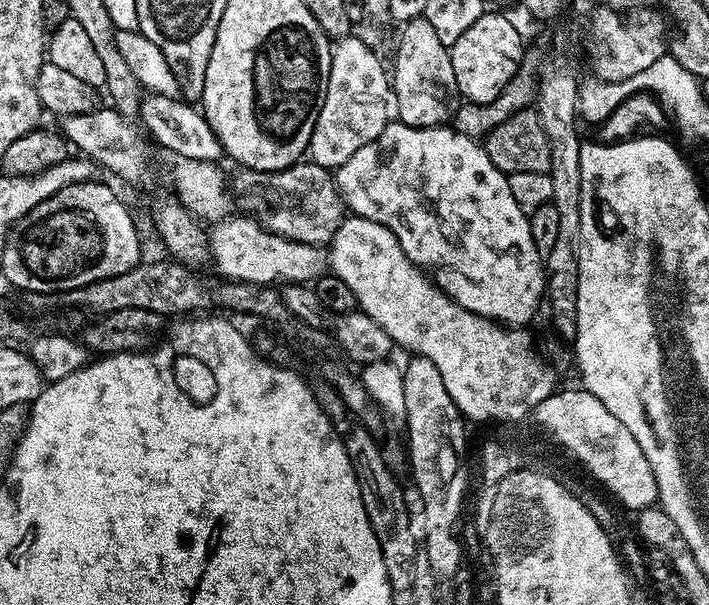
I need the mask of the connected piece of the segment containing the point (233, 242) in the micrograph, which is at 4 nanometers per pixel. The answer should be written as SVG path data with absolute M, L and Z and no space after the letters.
M248 214L229 215L227 220L218 220L211 225L208 232L208 251L211 263L216 263L215 271L225 280L240 281L242 283L275 285L276 279L280 282L307 285L325 275L330 264L330 256L323 247L314 244L303 244L288 240L273 232L267 232L256 219Z

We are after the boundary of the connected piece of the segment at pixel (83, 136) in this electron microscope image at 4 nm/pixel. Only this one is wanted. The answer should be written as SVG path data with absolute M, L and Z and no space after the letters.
M98 106L95 111L86 114L70 114L59 121L59 131L77 153L97 165L109 168L116 176L121 176L128 184L140 184L148 176L148 163L152 160L152 152L148 149L145 133L132 125L129 117L121 114L111 106Z

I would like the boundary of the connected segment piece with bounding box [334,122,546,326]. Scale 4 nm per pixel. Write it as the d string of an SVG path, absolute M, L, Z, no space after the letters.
M389 122L374 142L366 142L366 146L362 146L362 150L357 150L341 168L335 169L334 175L336 188L344 199L345 209L351 215L361 216L370 222L378 222L382 226L386 226L386 230L390 230L394 234L394 238L398 238L406 258L410 258L417 268L427 270L436 287L447 294L458 306L505 326L524 326L527 325L527 320L535 314L540 299L542 301L545 299L545 261L534 246L534 238L530 234L530 222L528 221L529 213L520 208L518 202L514 202L514 194L510 194L507 175L502 170L498 170L494 166L494 162L490 162L483 143L477 142L473 137L456 131L452 126L415 128L399 122Z

